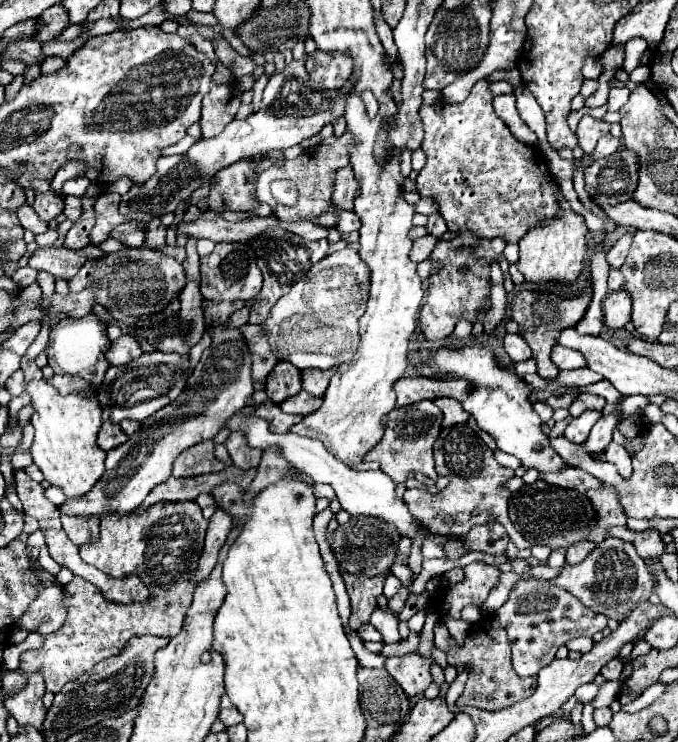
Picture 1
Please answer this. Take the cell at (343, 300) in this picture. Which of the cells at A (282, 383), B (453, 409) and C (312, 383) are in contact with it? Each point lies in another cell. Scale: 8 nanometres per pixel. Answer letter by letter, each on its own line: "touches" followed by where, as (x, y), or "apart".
A: touches (292, 364)
B: apart
C: touches (319, 368)

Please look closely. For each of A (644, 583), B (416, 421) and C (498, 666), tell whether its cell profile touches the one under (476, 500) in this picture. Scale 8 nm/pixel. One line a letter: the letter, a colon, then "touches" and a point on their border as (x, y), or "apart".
A: apart
B: touches (433, 453)
C: apart

